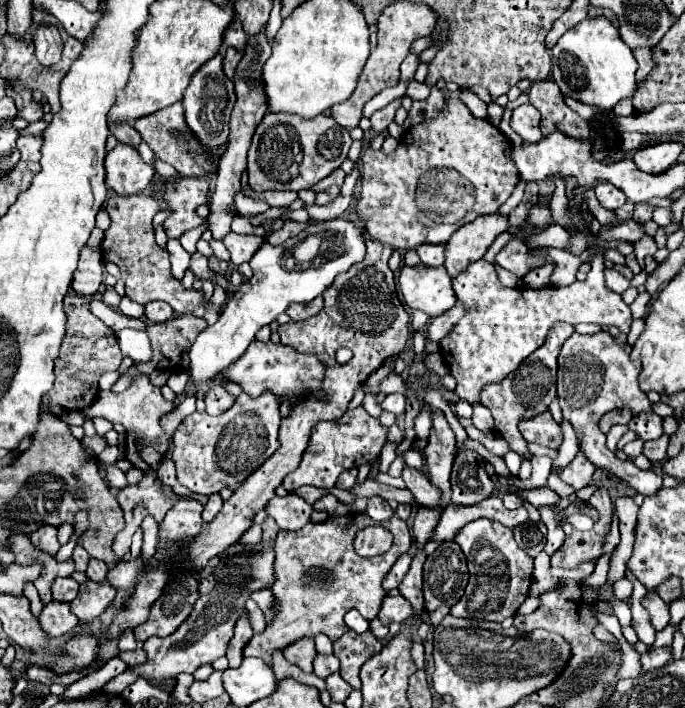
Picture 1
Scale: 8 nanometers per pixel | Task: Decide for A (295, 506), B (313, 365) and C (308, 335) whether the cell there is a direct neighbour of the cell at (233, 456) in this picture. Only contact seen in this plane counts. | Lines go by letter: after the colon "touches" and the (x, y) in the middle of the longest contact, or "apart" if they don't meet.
A: apart
B: touches (262, 392)
C: touches (266, 459)

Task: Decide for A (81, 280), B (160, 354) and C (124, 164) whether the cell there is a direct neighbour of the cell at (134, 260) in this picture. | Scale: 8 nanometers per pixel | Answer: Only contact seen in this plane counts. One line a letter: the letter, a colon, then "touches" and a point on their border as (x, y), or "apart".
A: touches (102, 255)
B: touches (183, 314)
C: touches (129, 195)

